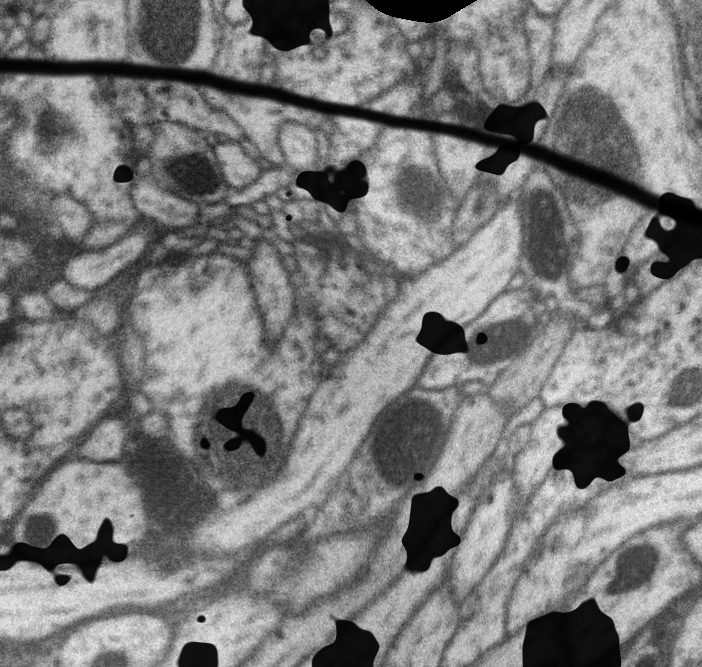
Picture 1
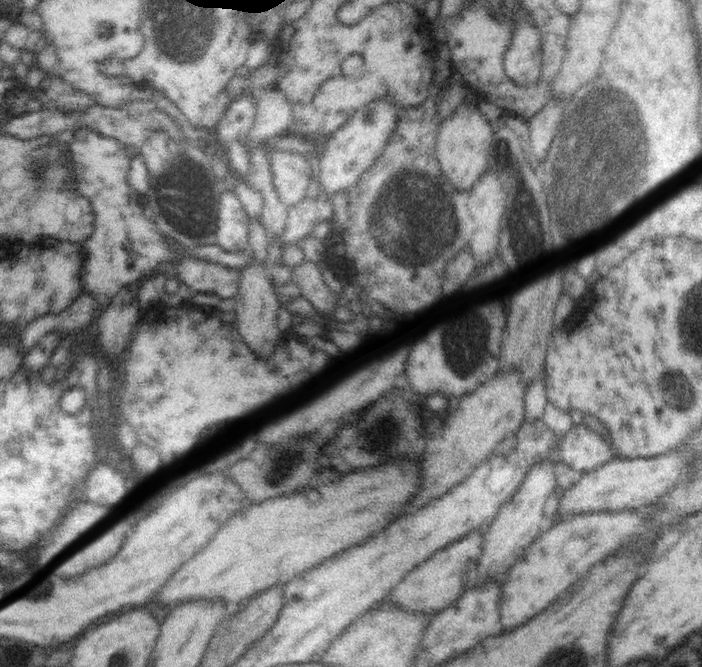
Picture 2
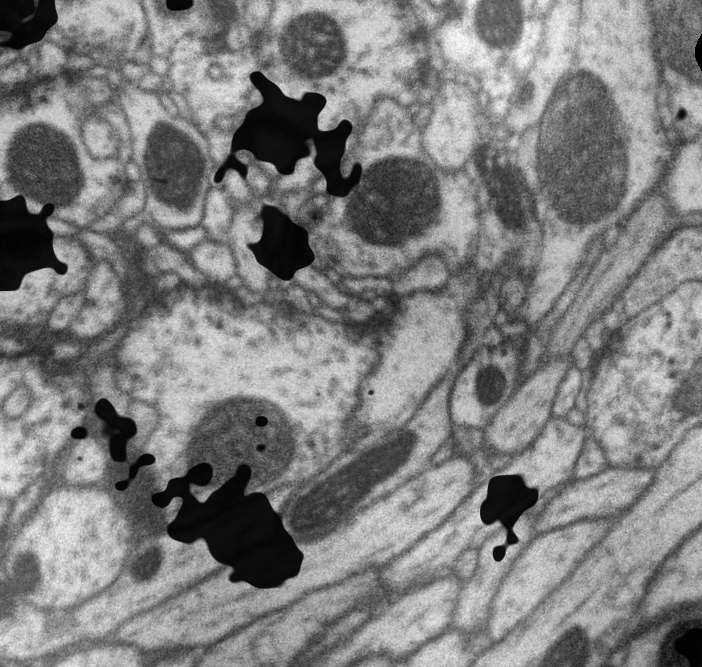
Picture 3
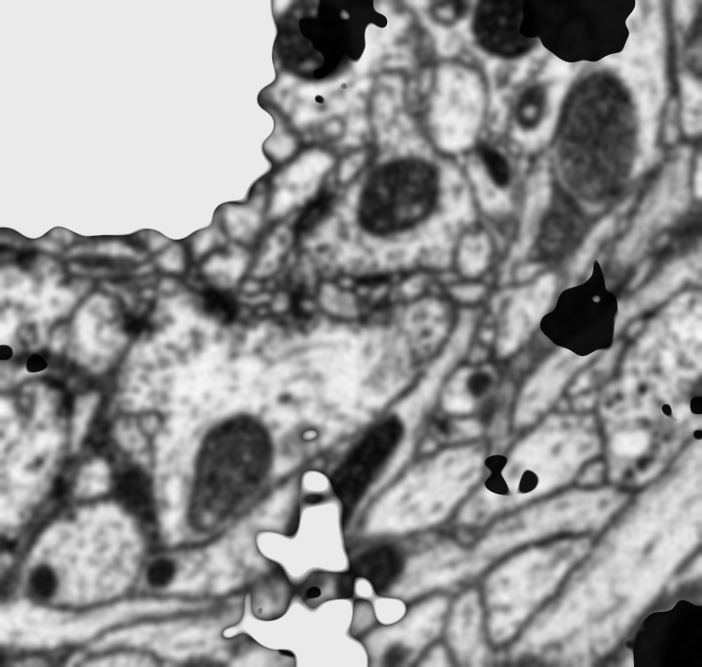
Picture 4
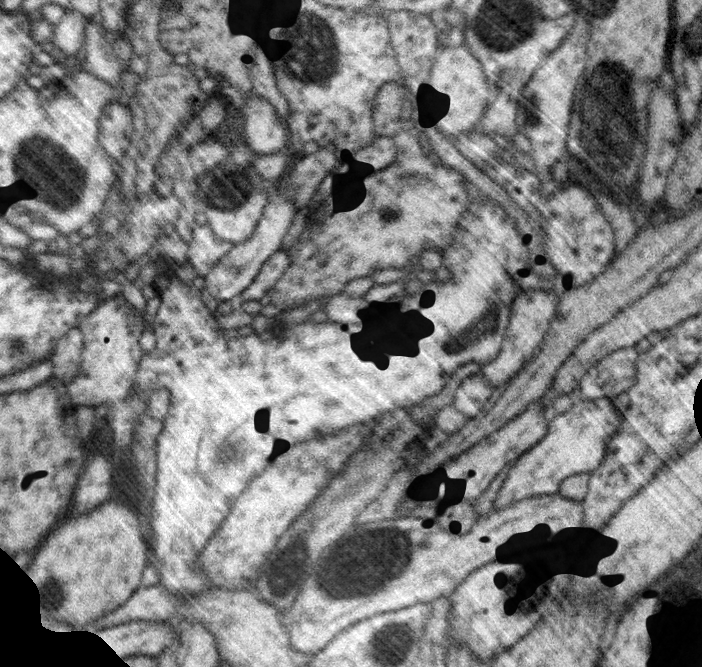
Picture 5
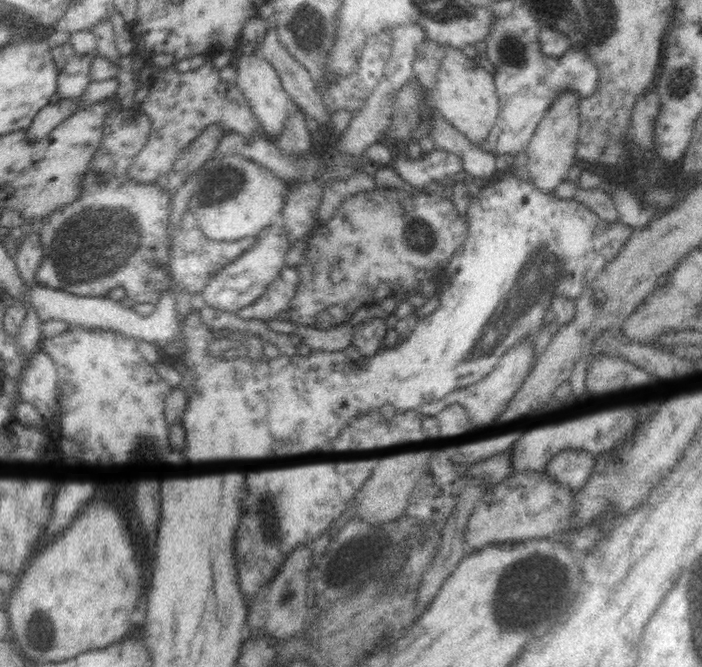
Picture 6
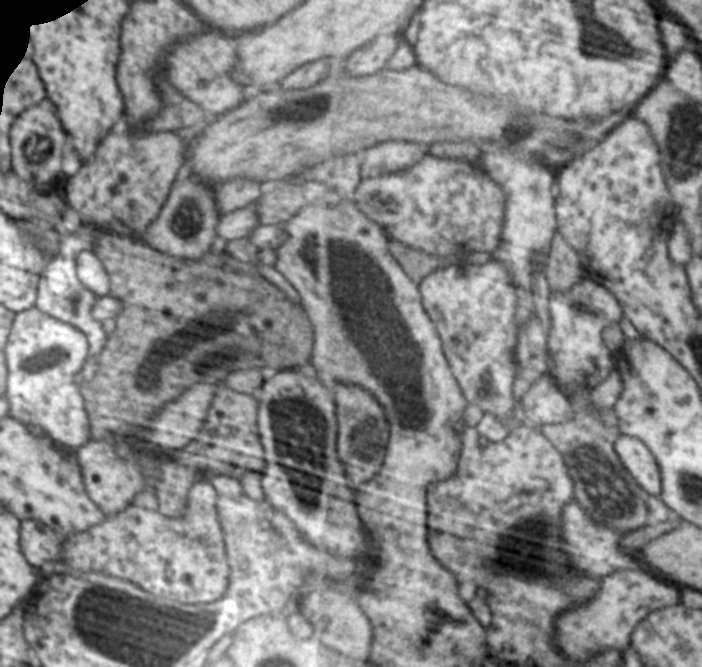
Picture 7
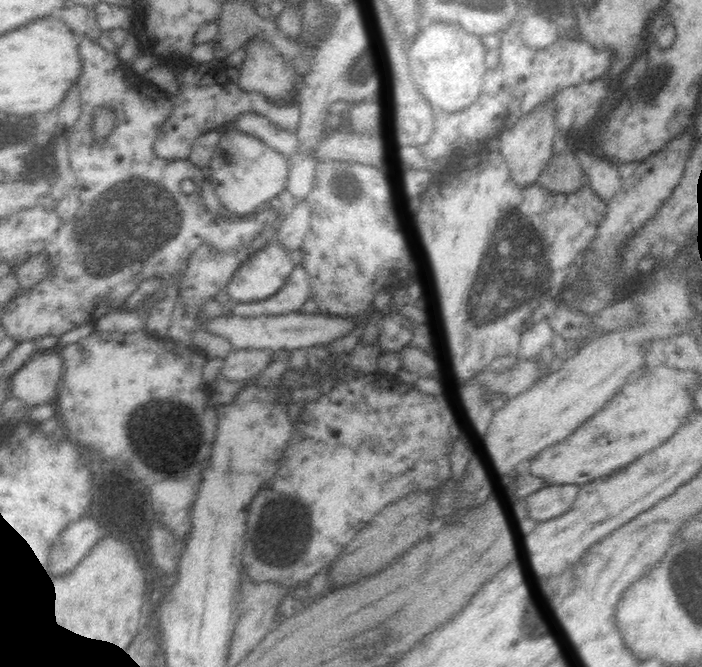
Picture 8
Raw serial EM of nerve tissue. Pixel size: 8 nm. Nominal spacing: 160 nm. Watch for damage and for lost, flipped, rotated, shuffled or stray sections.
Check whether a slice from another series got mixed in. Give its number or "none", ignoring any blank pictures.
7

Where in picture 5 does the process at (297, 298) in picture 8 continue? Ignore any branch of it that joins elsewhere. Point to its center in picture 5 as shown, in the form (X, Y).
(275, 267)

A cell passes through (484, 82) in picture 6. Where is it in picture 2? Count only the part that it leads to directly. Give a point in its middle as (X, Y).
(464, 146)

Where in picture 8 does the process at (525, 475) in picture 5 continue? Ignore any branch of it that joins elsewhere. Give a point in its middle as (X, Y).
(638, 421)

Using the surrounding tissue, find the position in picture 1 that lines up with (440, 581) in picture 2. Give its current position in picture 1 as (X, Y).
(451, 604)

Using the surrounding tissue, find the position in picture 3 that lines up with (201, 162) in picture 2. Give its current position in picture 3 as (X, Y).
(194, 143)

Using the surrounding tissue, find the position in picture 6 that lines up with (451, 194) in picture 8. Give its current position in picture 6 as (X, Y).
(486, 200)

